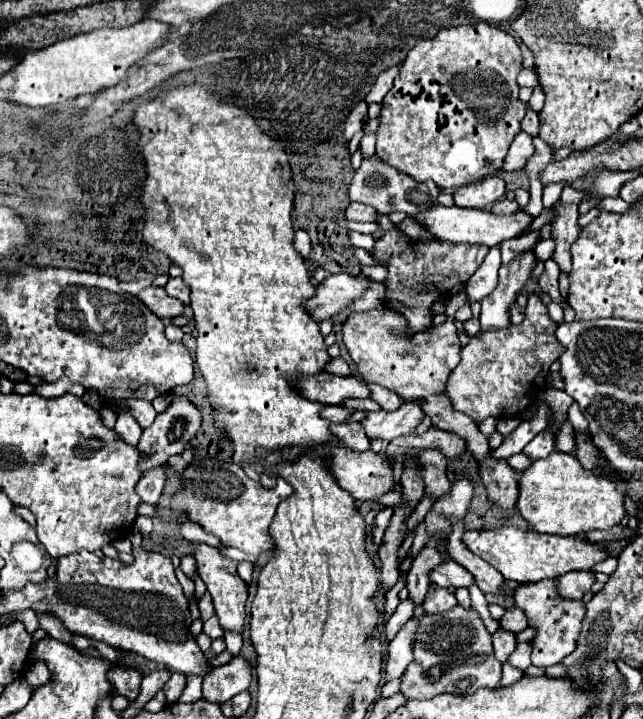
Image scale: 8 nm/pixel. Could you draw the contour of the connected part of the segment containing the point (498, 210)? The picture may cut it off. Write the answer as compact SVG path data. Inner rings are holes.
M503 197L503 199L499 199L499 201L493 203L491 211L495 215L511 215L511 213L517 213L519 211L519 205L517 205L517 201L509 201L509 199Z

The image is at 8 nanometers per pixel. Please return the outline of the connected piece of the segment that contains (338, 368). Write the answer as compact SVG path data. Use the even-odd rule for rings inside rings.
M337 357L337 359L331 359L325 367L323 367L325 373L335 373L335 375L347 375L347 363L345 359Z

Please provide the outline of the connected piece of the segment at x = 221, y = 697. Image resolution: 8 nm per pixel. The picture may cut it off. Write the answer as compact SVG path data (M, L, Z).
M233 657L227 665L215 667L203 681L203 697L207 701L225 703L233 695L245 691L251 683L251 669L247 659Z

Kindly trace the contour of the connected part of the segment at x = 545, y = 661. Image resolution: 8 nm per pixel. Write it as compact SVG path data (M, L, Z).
M543 579L537 583L523 583L511 591L513 607L521 609L527 617L529 627L535 629L535 637L531 639L531 663L539 667L549 667L563 661L577 647L581 621L585 617L585 603L581 599L563 599L557 593L557 579Z

